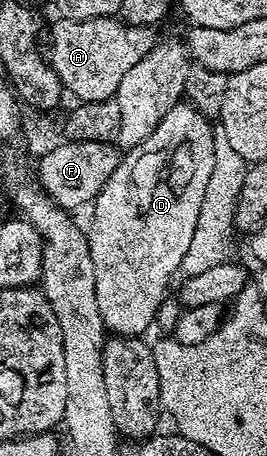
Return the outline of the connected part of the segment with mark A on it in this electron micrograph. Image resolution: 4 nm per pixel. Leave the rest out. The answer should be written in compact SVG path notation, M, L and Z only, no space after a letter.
M60 17L52 25L52 30L46 33L46 56L52 70L64 84L69 94L73 93L77 102L111 101L118 91L118 83L122 83L122 75L142 59L152 49L154 44L153 30L146 25L125 25L116 17L103 17L102 19L86 19L75 21Z

